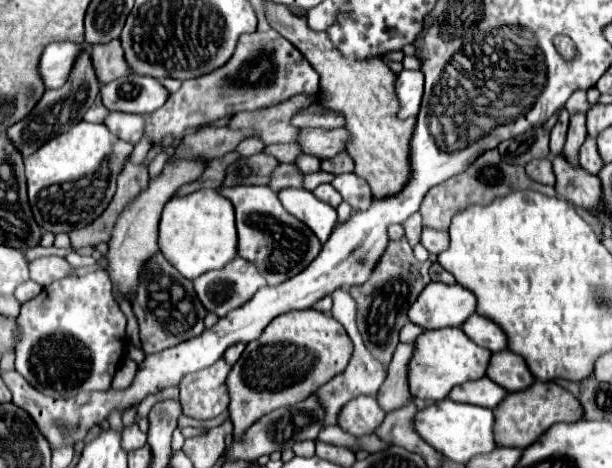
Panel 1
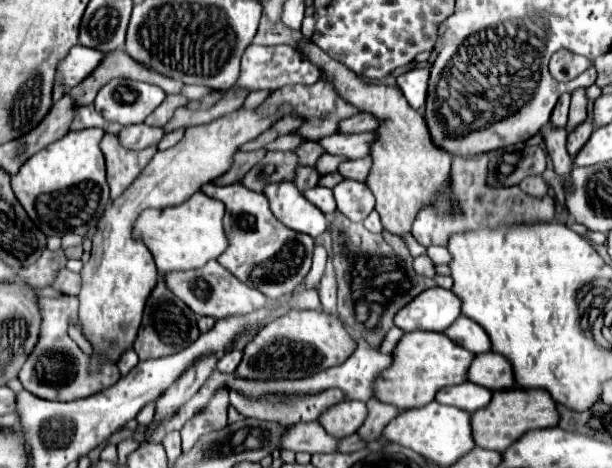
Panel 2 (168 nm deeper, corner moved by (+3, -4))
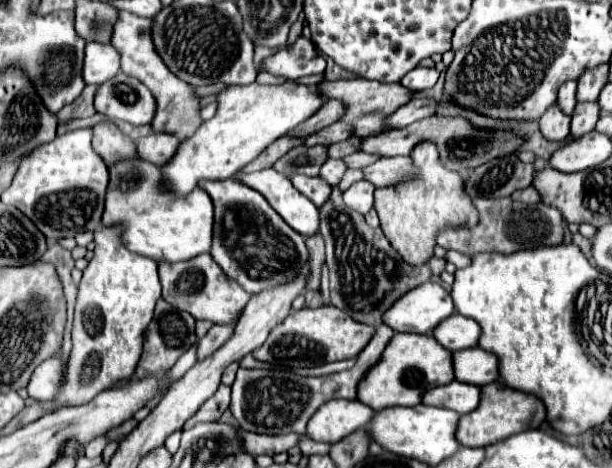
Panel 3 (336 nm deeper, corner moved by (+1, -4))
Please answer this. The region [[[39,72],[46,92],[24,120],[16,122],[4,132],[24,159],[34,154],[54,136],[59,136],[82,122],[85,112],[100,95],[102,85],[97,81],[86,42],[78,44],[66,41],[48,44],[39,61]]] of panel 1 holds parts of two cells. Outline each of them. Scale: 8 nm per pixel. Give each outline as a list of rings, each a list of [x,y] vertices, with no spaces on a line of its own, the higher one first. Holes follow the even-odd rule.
[[[73,41],[57,42],[48,44],[44,49],[41,59],[39,61],[39,72],[42,76],[42,80],[46,86],[46,89],[58,89],[62,88],[62,85],[67,83],[71,71],[73,71],[74,64],[77,61],[77,57],[84,50],[89,49],[86,42],[78,44]]]
[[[86,49],[77,57],[67,83],[62,85],[62,88],[46,89],[32,112],[24,120],[10,126],[7,132],[4,132],[5,135],[9,138],[10,143],[13,143],[13,147],[17,148],[18,152],[22,154],[22,157],[24,159],[28,158],[43,144],[52,140],[54,136],[59,136],[59,134],[67,132],[67,130],[82,122],[85,112],[89,110],[93,101],[100,95],[101,85],[97,81],[90,51]]]

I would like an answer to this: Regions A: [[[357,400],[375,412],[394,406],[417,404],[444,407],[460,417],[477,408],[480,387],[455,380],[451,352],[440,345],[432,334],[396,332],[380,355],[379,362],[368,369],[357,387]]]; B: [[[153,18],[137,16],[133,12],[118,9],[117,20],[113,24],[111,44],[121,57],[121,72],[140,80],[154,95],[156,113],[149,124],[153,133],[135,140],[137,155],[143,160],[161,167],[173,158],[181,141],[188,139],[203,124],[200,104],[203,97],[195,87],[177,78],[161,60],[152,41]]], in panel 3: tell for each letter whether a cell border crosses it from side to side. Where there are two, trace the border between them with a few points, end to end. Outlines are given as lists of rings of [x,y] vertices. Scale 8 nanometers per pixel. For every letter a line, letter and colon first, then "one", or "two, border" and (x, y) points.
A: two, border (454, 378), (448, 383), (429, 389), (422, 396), (421, 402)
B: two, border (153, 133), (171, 133), (180, 141)

